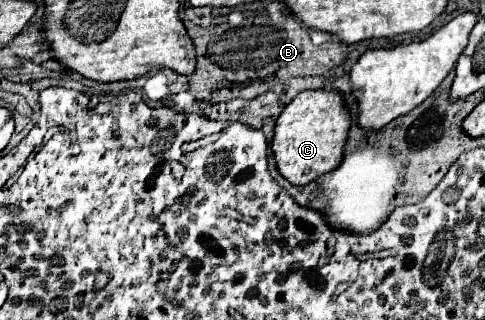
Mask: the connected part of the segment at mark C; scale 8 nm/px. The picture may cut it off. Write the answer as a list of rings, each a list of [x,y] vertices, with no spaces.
[[[305,90],[291,100],[291,104],[281,112],[275,136],[271,142],[273,156],[277,160],[279,172],[291,184],[309,184],[315,178],[331,172],[341,164],[343,148],[351,128],[351,114],[337,90]]]

